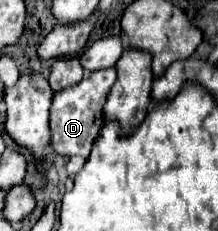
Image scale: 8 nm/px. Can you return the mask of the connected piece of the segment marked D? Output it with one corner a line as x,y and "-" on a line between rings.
110,67
110,69
86,73
86,77
78,85
54,93
52,107
50,107
50,129
52,129
52,147
56,153
68,155
68,157
70,155
82,155
82,157
90,155
92,143
96,141
104,125
102,107
106,103
108,91
114,85
114,81
116,81
116,69

